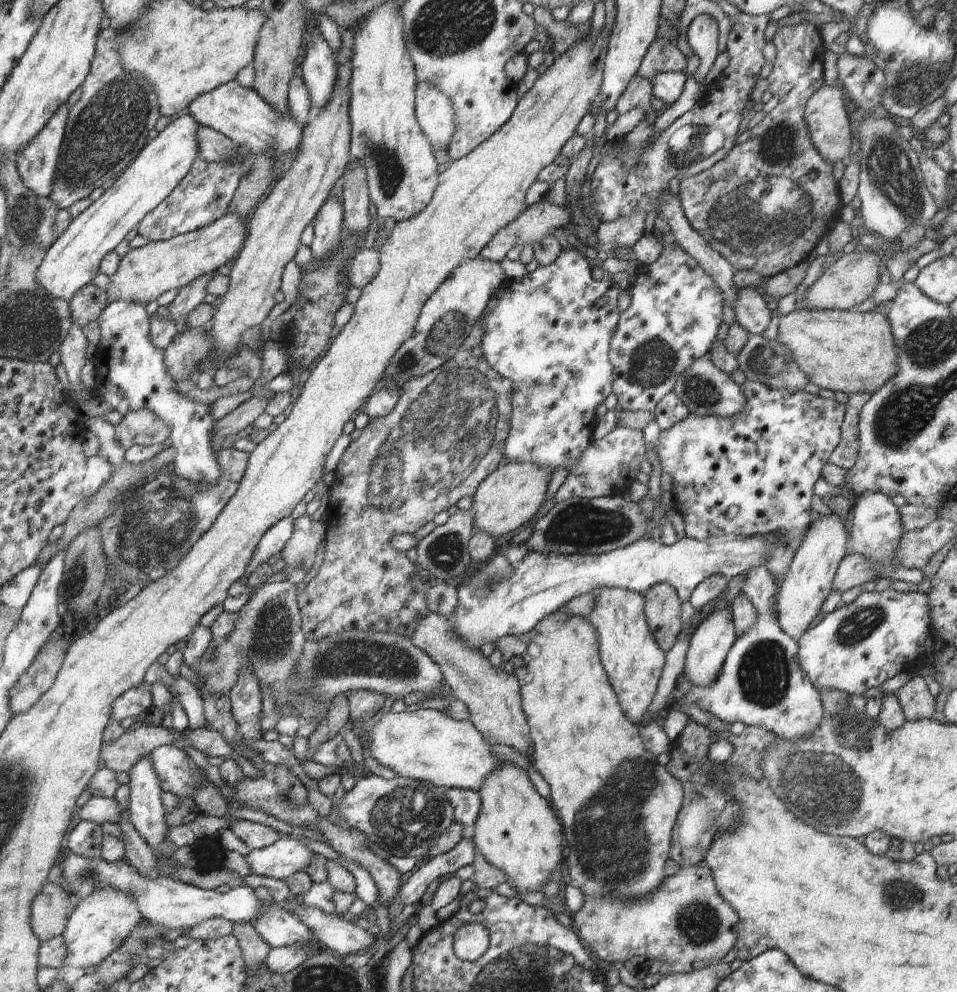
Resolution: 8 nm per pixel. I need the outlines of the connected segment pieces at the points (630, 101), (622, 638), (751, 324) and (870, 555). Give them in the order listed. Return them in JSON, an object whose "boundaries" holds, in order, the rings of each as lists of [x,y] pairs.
{"boundaries":[[[[636,73],[628,82],[620,98],[618,98],[615,108],[619,114],[624,114],[636,108],[636,106],[641,106],[646,114],[650,116],[650,122],[654,122],[657,114],[654,114],[654,110],[650,105],[652,96],[652,83],[647,78],[642,78],[640,74]]],[[[603,587],[597,595],[596,606],[587,616],[587,619],[597,630],[599,640],[599,657],[608,675],[610,684],[615,690],[618,702],[623,710],[624,716],[628,717],[632,724],[640,725],[643,716],[649,710],[649,706],[655,697],[657,684],[665,665],[665,652],[660,650],[652,636],[648,621],[645,615],[645,598],[643,594],[626,590]]],[[[758,288],[739,289],[733,302],[736,322],[741,324],[750,335],[762,335],[771,320],[771,310],[766,304]]],[[[862,493],[852,499],[849,525],[853,540],[852,551],[865,556],[877,570],[879,578],[888,580],[903,580],[920,584],[925,577],[923,571],[904,568],[895,562],[895,552],[898,550],[900,537],[906,532],[900,522],[898,508],[892,503],[891,497],[884,493]]]]}

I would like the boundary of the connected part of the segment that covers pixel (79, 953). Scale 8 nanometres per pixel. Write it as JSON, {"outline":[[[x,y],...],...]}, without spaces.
{"outline":[[[114,887],[93,890],[75,905],[62,934],[67,942],[64,966],[84,969],[99,965],[123,944],[142,919],[134,897],[127,892]]]}

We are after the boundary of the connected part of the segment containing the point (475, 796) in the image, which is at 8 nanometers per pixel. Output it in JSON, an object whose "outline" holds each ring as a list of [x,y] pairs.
{"outline":[[[447,788],[445,789],[450,806],[453,808],[453,818],[465,827],[473,826],[477,819],[478,813],[481,809],[481,796],[475,790],[461,789],[461,788]]]}

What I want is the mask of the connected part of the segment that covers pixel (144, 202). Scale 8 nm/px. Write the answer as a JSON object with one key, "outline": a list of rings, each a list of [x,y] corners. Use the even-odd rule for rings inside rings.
{"outline":[[[186,114],[168,124],[146,145],[131,165],[114,181],[112,187],[71,220],[68,228],[49,246],[37,270],[37,281],[54,299],[68,302],[76,291],[92,282],[105,254],[126,238],[132,228],[152,212],[188,174],[198,157],[196,131],[200,125]]]}

